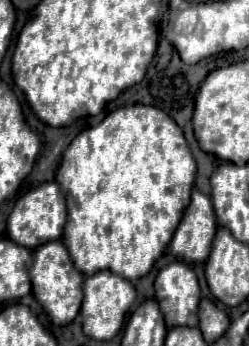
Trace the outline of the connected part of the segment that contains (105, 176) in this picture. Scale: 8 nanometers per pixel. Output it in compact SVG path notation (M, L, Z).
M132 105L112 111L100 125L82 131L64 151L56 173L56 183L66 195L68 223L64 227L64 243L70 251L74 267L84 275L110 269L128 281L144 277L154 261L162 255L182 211L190 203L196 163L182 135L182 129L160 109L152 105Z

